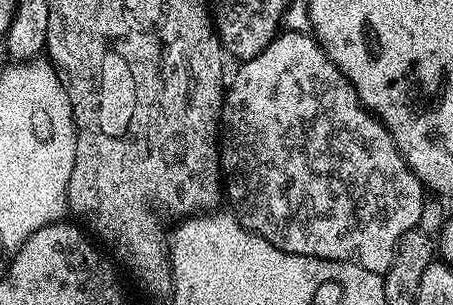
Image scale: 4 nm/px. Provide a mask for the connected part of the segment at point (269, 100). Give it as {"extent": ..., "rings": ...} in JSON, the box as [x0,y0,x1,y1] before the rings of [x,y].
{"extent":[220,29,426,276],"rings":[[[289,29],[283,30],[281,33],[275,35],[274,39],[260,52],[256,57],[245,60],[241,64],[242,67],[234,75],[234,80],[229,80],[228,86],[224,91],[224,98],[222,101],[222,123],[224,126],[220,131],[220,158],[222,160],[222,177],[224,180],[224,195],[228,200],[230,199],[229,210],[232,212],[235,219],[246,228],[247,231],[251,231],[253,235],[261,237],[263,244],[271,243],[276,245],[276,249],[281,251],[287,251],[293,255],[303,255],[304,257],[316,257],[317,259],[335,259],[341,263],[355,263],[360,265],[364,269],[368,269],[372,273],[383,276],[386,274],[388,265],[392,265],[392,257],[394,256],[394,250],[396,245],[400,241],[400,237],[404,237],[404,233],[415,230],[419,226],[418,223],[422,219],[422,206],[425,205],[426,199],[424,194],[424,188],[422,182],[416,177],[416,173],[412,173],[412,169],[404,161],[404,157],[400,153],[400,149],[396,145],[396,141],[388,133],[388,129],[376,118],[375,115],[370,114],[365,107],[362,106],[361,101],[358,99],[358,94],[353,85],[350,84],[350,79],[344,77],[344,73],[331,59],[324,53],[324,49],[319,45],[318,40],[314,38],[313,34],[307,33],[306,31],[292,31]]]}

